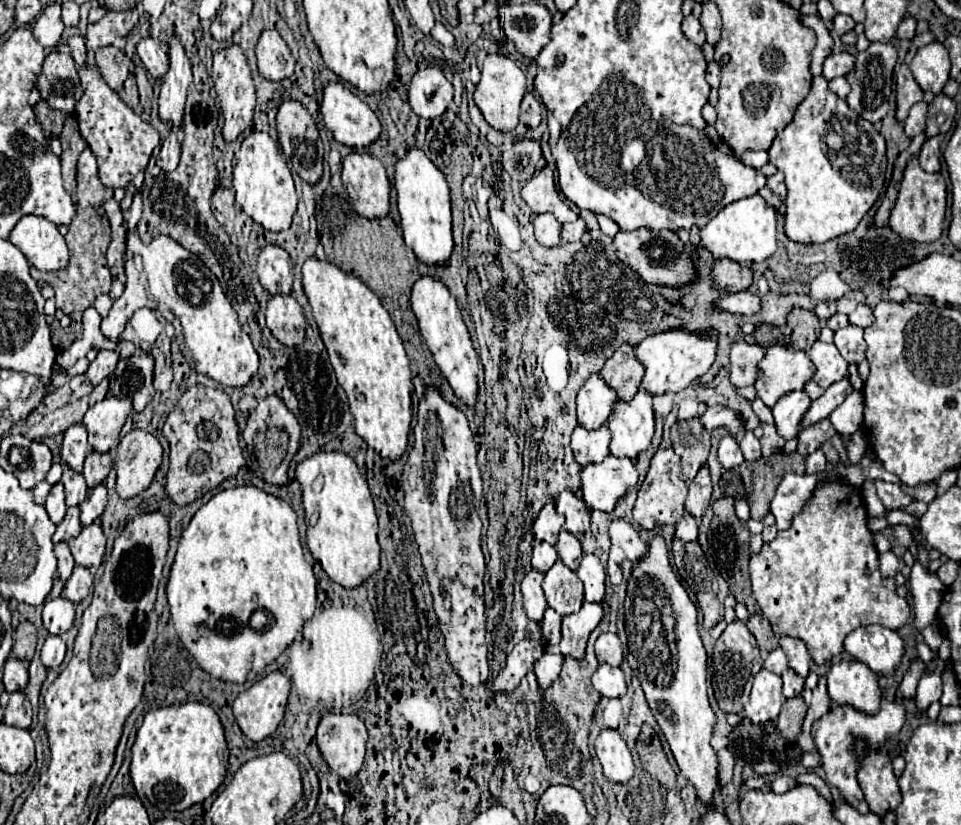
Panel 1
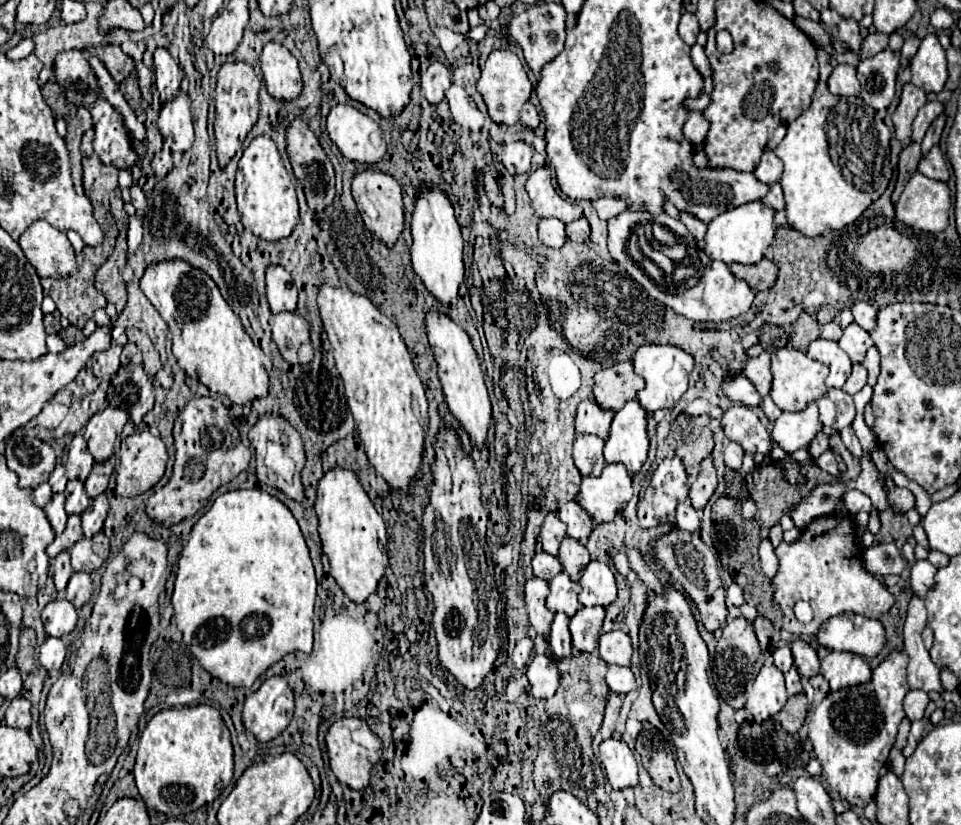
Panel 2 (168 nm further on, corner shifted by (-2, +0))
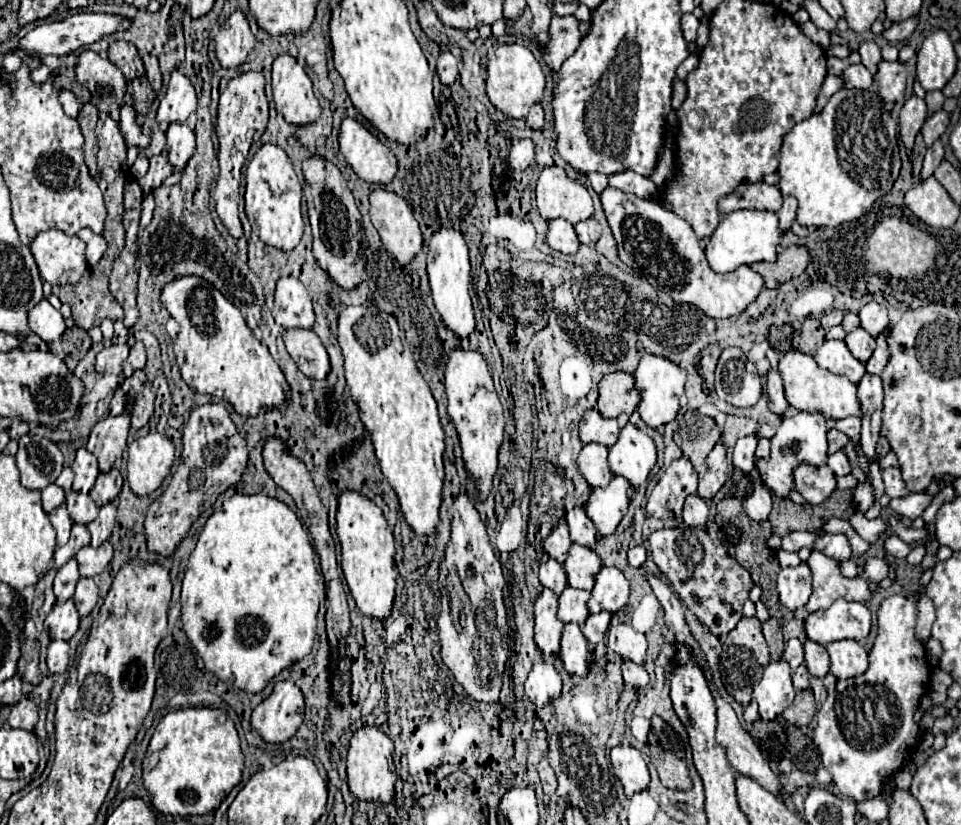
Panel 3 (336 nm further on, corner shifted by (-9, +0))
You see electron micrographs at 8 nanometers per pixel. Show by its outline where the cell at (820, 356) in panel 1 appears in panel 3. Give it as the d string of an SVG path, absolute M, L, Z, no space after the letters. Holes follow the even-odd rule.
M825 340L825 344L813 354L813 358L821 368L833 374L843 374L853 384L859 384L859 380L865 374L865 366L859 360L855 360L855 356L841 340Z

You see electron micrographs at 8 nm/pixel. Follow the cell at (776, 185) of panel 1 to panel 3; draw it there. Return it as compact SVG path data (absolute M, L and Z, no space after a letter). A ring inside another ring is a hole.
M787 196L785 200L783 200L783 206L781 206L781 210L777 212L777 216L779 216L779 222L781 222L781 230L783 232L787 232L789 228L791 228L791 224L793 224L793 220L795 220L795 216L797 216L797 200L793 198L793 196Z

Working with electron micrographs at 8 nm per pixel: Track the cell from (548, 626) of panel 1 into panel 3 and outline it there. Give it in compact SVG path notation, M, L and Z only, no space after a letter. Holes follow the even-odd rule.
M573 622L565 624L563 638L561 638L561 660L565 664L565 670L569 674L587 676L593 658L593 650L587 644L587 638L583 636L581 628Z

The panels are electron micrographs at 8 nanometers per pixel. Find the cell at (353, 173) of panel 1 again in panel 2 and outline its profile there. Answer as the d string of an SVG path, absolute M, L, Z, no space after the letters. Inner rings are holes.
M366 168L352 178L352 196L356 200L358 212L370 232L374 232L384 244L392 246L402 232L404 226L404 208L402 208L402 194L400 184L386 172Z

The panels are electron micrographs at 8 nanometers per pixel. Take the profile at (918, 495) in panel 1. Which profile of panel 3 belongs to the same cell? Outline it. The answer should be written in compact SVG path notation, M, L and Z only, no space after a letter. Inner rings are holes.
M883 468L881 470L881 476L883 476L885 492L887 492L889 498L899 498L899 496L907 496L909 494L907 486L903 484L901 472L897 468Z

